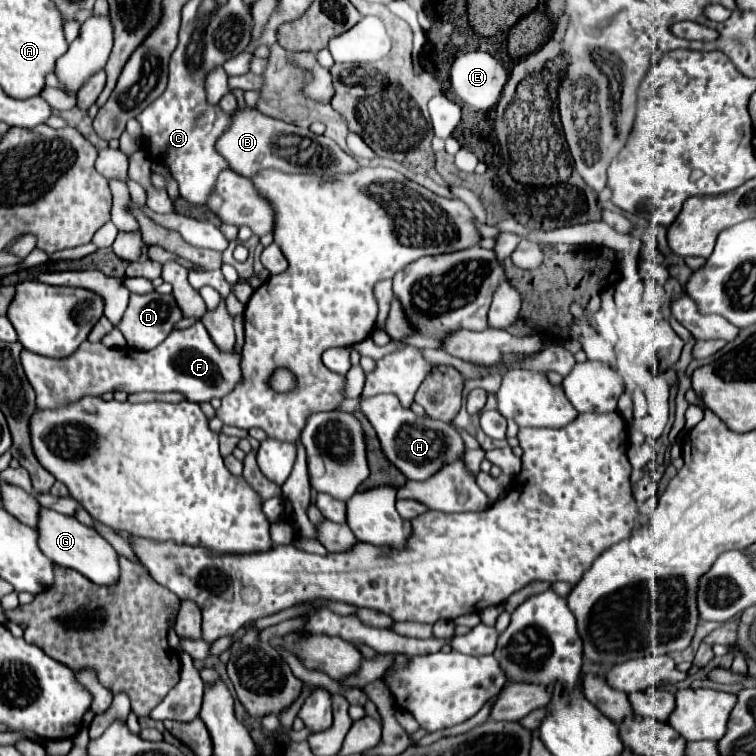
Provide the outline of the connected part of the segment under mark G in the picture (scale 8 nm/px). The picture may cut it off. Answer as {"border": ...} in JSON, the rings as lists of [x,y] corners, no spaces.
{"border":[[[40,508],[42,514],[38,516],[38,546],[42,552],[56,564],[64,568],[74,568],[86,578],[90,578],[94,584],[116,584],[120,576],[118,568],[118,554],[116,550],[94,530],[84,524],[80,524],[74,516],[62,516],[60,512],[54,512],[50,508]]]}

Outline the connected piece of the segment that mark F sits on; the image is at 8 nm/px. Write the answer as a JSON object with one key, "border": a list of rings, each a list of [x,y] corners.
{"border":[[[196,322],[194,326],[186,330],[172,332],[160,346],[154,350],[132,350],[132,348],[106,348],[104,344],[92,344],[82,342],[70,358],[46,358],[40,354],[34,354],[30,350],[22,350],[20,362],[24,368],[24,374],[28,382],[32,384],[36,392],[36,406],[38,408],[56,408],[68,402],[74,402],[82,396],[102,396],[104,392],[116,392],[124,390],[128,394],[134,392],[182,392],[188,396],[190,402],[210,402],[212,398],[224,398],[240,380],[240,354],[234,352],[220,352],[214,342],[210,340],[206,328],[202,322]]]}

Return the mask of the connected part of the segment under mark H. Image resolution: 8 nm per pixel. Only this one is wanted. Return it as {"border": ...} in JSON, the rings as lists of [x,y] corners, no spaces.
{"border":[[[394,394],[362,396],[360,410],[374,426],[382,444],[382,452],[386,452],[386,458],[390,458],[390,462],[398,466],[398,470],[402,470],[402,474],[406,474],[406,478],[410,480],[430,478],[444,464],[456,460],[464,452],[462,438],[450,424],[432,418],[418,418],[412,410],[402,408]]]}

